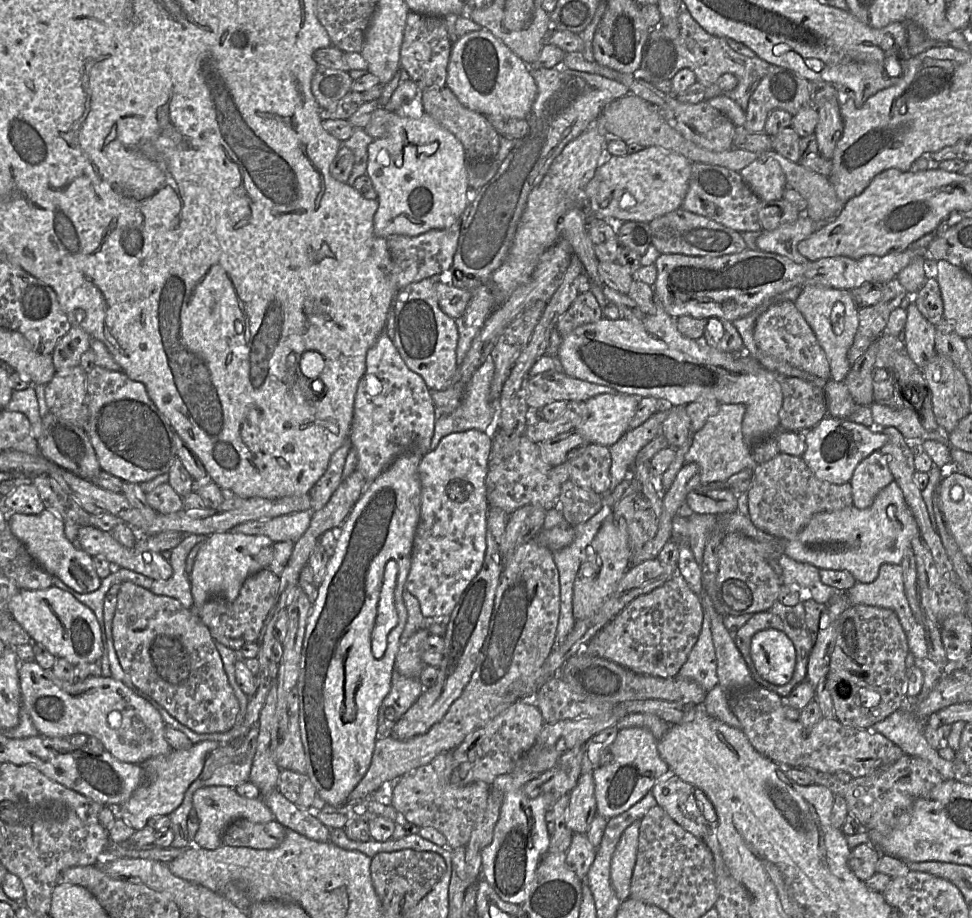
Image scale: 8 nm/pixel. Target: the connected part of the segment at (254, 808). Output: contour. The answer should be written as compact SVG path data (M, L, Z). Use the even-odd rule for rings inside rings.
M208 786L196 790L193 795L193 809L199 819L199 829L193 845L210 850L223 844L222 836L225 829L238 819L246 819L253 823L267 823L275 819L262 797L242 797L234 788L227 786Z

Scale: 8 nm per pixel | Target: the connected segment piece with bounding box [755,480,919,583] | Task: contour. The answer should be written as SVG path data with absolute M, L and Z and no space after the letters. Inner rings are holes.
M894 480L877 494L868 508L858 509L851 505L818 513L795 539L755 541L755 549L769 564L778 562L780 556L785 554L818 569L848 571L857 582L871 583L877 578L882 564L901 564L904 551L911 547L911 540L918 533L917 521Z

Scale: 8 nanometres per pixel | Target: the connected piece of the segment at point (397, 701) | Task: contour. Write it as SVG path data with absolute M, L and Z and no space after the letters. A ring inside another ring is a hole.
M393 670L391 689L383 700L383 706L395 708L398 720L418 699L423 691L423 685L418 678L408 678Z

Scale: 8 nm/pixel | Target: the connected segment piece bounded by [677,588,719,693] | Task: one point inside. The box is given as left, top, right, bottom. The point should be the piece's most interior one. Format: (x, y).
(701, 666)

